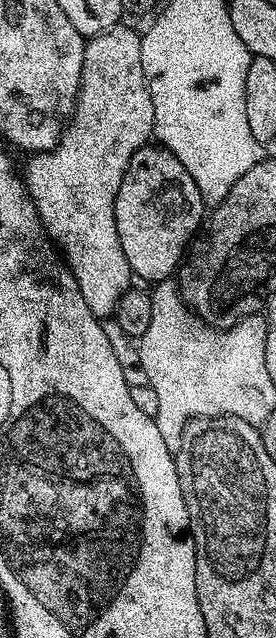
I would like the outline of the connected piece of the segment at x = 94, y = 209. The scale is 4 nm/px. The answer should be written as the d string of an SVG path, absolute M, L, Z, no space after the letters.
M123 27L110 28L86 41L75 114L66 125L59 145L51 152L32 155L25 171L27 192L43 228L77 278L77 286L81 286L81 294L89 310L100 318L110 317L114 313L117 302L133 284L131 267L125 258L125 250L121 250L121 238L117 238L115 199L133 154L152 139L155 130L153 98L147 89L147 79L141 66L140 33Z

